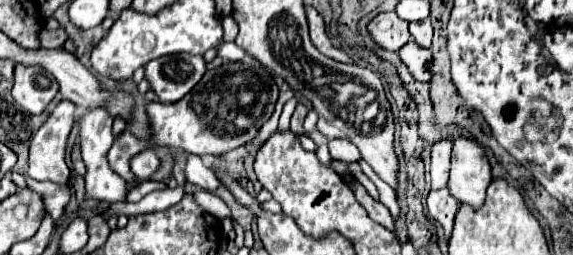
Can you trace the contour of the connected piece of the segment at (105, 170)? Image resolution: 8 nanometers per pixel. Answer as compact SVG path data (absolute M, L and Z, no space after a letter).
M92 108L92 112L84 112L78 120L78 134L80 134L80 150L82 150L82 160L88 168L86 172L86 196L88 198L98 198L98 200L112 200L112 202L122 202L128 196L128 184L110 170L106 152L110 150L114 142L112 134L112 116L106 112L106 108Z

